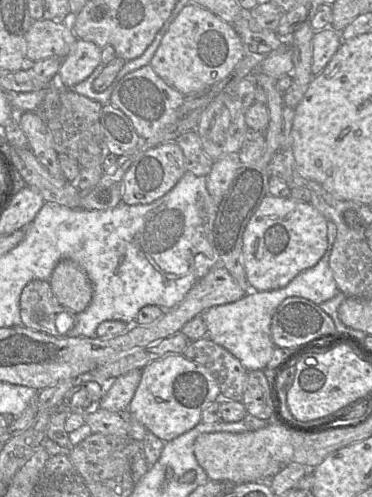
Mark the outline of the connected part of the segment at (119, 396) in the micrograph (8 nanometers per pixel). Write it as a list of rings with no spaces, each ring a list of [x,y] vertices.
[[[134,369],[114,379],[105,387],[105,393],[96,406],[117,413],[126,411],[139,385],[141,376],[142,370]]]

